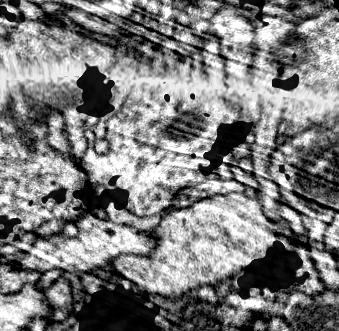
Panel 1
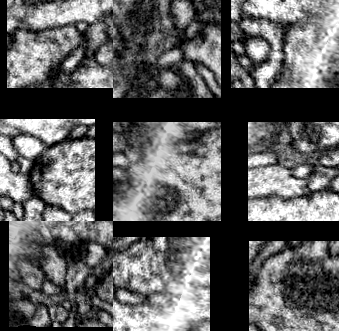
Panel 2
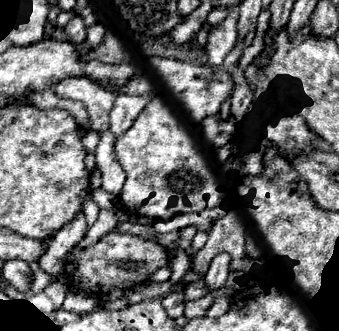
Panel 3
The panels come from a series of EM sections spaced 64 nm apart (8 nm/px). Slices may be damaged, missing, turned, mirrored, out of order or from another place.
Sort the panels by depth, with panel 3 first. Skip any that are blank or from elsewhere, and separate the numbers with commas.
3, 1, 2

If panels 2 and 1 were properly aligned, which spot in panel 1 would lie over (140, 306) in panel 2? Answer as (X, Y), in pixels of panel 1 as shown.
(230, 275)

